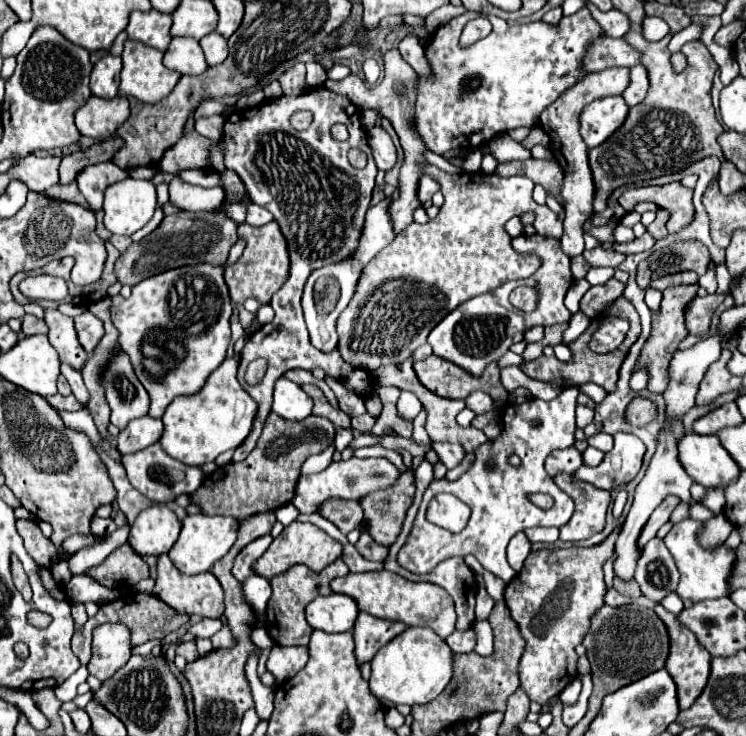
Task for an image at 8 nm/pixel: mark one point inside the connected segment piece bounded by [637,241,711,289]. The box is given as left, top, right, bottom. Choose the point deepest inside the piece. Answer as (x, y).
(681, 255)

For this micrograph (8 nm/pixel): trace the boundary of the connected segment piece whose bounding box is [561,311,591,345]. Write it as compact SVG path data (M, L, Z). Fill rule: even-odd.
M583 311L573 315L573 319L569 321L569 327L567 327L567 333L563 333L563 341L561 343L563 345L571 345L589 327L589 323L591 323L591 319Z

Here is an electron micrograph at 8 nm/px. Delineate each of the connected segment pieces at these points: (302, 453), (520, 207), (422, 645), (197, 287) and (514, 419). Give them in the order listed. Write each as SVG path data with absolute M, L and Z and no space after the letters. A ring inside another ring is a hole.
M271 413L253 453L245 461L229 463L205 477L205 483L201 483L191 499L203 509L205 515L229 515L241 519L245 515L257 515L261 511L275 511L293 499L299 469L305 459L333 445L333 439L335 427L325 417L309 415L303 421L287 421L277 413Z
M431 163L421 167L421 173L431 175L441 187L441 193L445 197L441 213L435 219L429 219L425 225L411 223L405 231L401 231L401 235L393 239L393 243L389 243L369 261L355 287L353 299L337 319L337 349L341 357L357 369L375 371L379 365L405 361L417 347L427 341L431 329L457 305L471 297L487 293L505 281L527 279L541 265L541 259L537 255L517 253L509 245L509 235L503 229L503 225L511 217L525 211L535 211L539 207L531 197L535 185L529 179L501 179L495 173L445 173Z
M407 627L391 639L371 659L369 689L375 697L383 697L405 705L421 705L433 701L449 683L453 673L453 651L447 643L427 627Z
M193 265L165 271L161 275L153 275L137 283L129 299L123 299L121 295L113 297L111 321L119 331L119 347L131 357L135 375L151 397L151 407L147 413L149 417L161 419L163 411L175 397L195 395L197 391L201 391L207 377L223 363L231 339L231 311L233 307L223 281L223 269L209 265Z
M567 387L557 399L553 401L541 401L541 399L527 399L525 403L507 403L507 407L501 411L501 435L497 439L491 439L477 447L475 461L469 467L467 473L463 473L457 481L433 481L419 505L417 517L413 521L413 529L403 543L403 547L397 553L397 563L401 563L403 569L425 575L433 571L441 561L451 557L465 557L475 555L477 561L509 583L517 573L509 567L505 557L505 547L509 539L527 527L563 527L571 515L573 515L573 499L565 495L553 479L543 469L543 461L547 455L555 449L565 449L575 443L575 407L577 407L577 387ZM533 419L541 419L541 425L533 427ZM517 455L521 459L519 467L513 467L509 463L509 457ZM487 463L495 463L493 471L487 471ZM435 493L451 493L459 497L463 503L469 505L471 517L467 527L461 533L449 533L447 529L441 529L429 521L425 521L425 509ZM529 493L549 493L555 499L555 505L547 511L535 507L527 495Z

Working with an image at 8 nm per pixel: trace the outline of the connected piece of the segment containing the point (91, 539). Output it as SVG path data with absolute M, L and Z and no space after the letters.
M73 535L73 537L69 537L67 541L65 541L65 549L67 549L67 553L77 553L79 549L83 549L83 547L87 547L87 545L93 545L95 541L99 541L101 537L97 537L97 535L89 535L89 537L77 537L77 535Z

